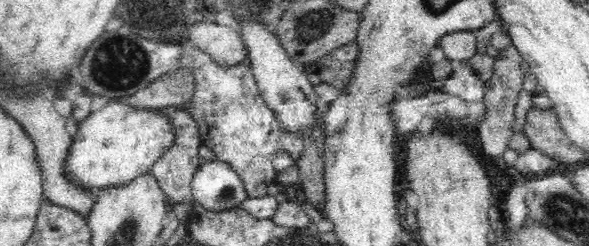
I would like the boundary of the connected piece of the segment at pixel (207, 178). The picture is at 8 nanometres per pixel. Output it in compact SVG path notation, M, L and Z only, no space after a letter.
M207 161L196 169L191 181L196 202L208 211L230 211L242 208L249 197L238 173L226 162Z

